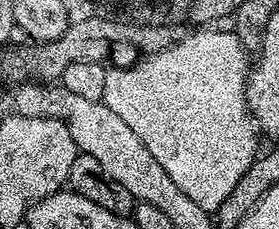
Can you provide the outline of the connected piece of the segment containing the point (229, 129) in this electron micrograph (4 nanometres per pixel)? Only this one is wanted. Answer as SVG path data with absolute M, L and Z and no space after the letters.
M214 26L193 29L194 32L183 35L171 47L155 49L153 52L147 53L135 61L133 67L111 67L104 78L104 94L102 95L105 104L112 110L116 110L116 114L120 114L120 118L124 118L124 122L128 122L128 126L136 134L136 138L140 138L140 142L144 142L144 146L148 146L152 158L156 158L156 162L160 162L160 166L168 173L168 178L172 178L172 182L176 182L176 186L180 186L180 190L184 190L184 194L188 194L188 198L192 198L192 202L196 202L207 210L217 210L220 202L224 202L224 198L228 198L228 194L232 194L232 190L236 190L236 182L240 182L244 170L248 170L248 166L259 151L256 125L250 114L250 108L246 105L247 51L232 30L216 29L217 27Z

